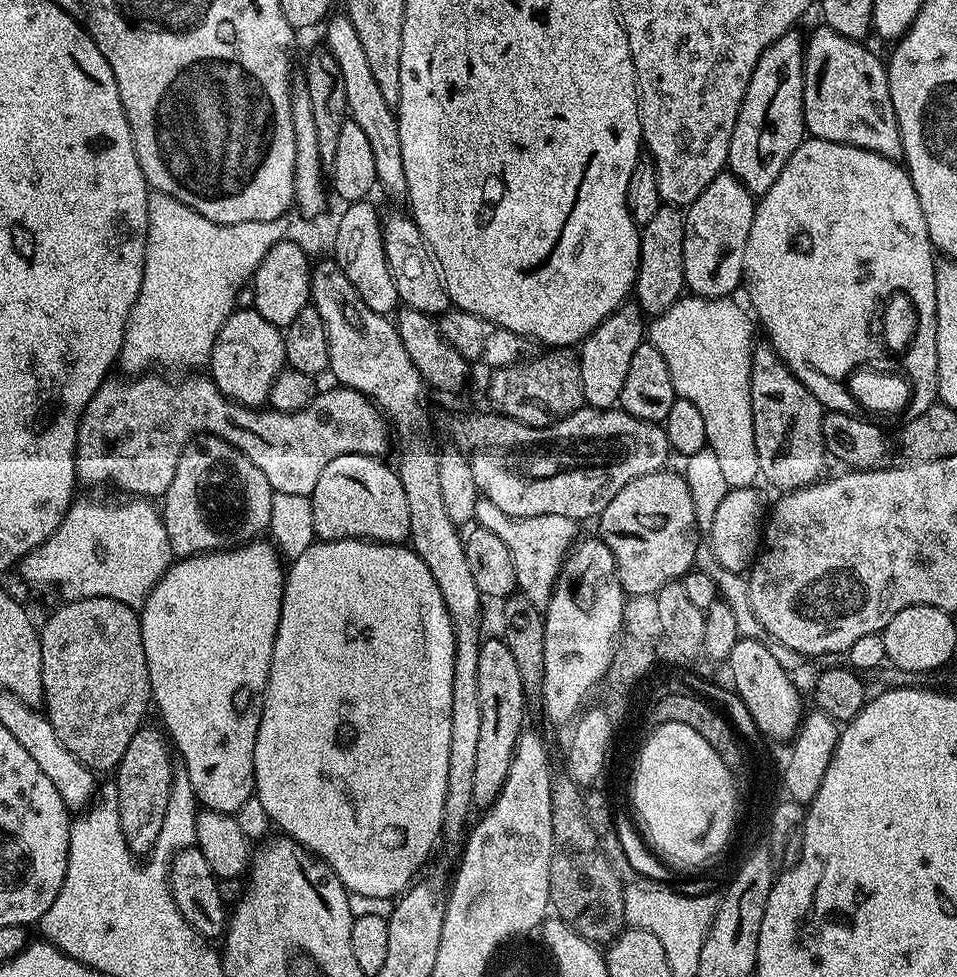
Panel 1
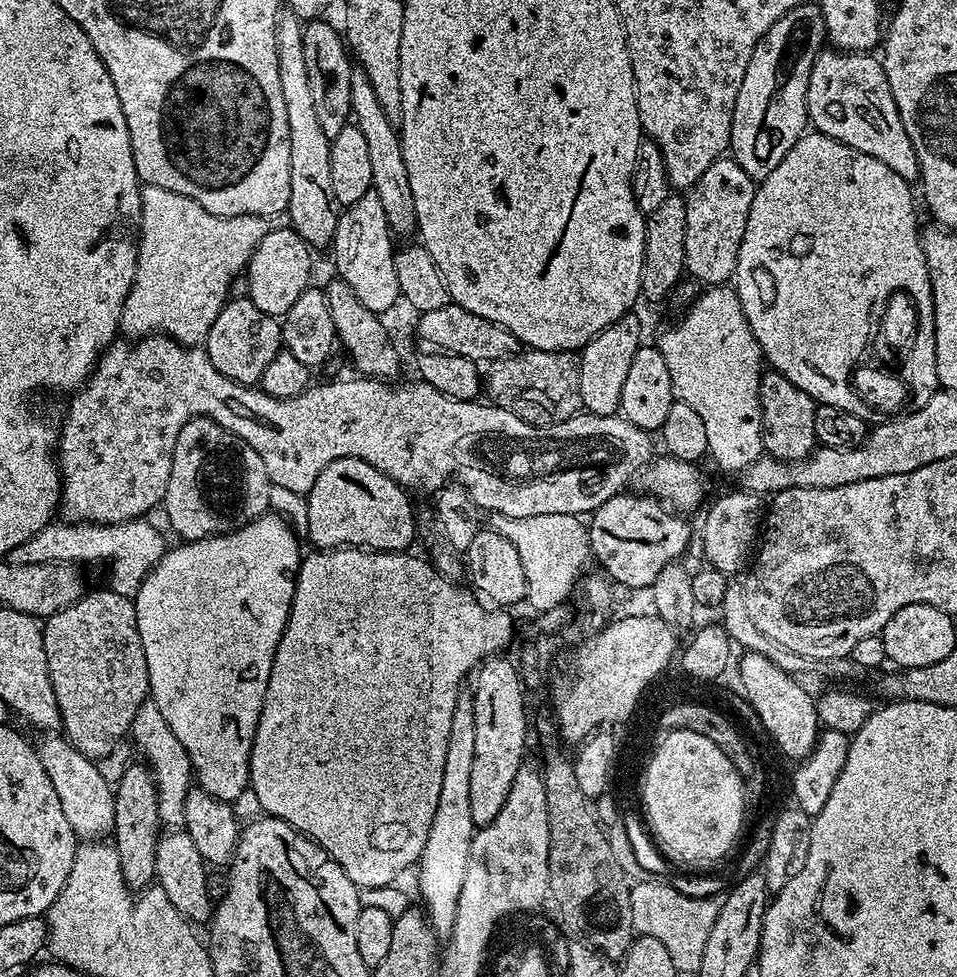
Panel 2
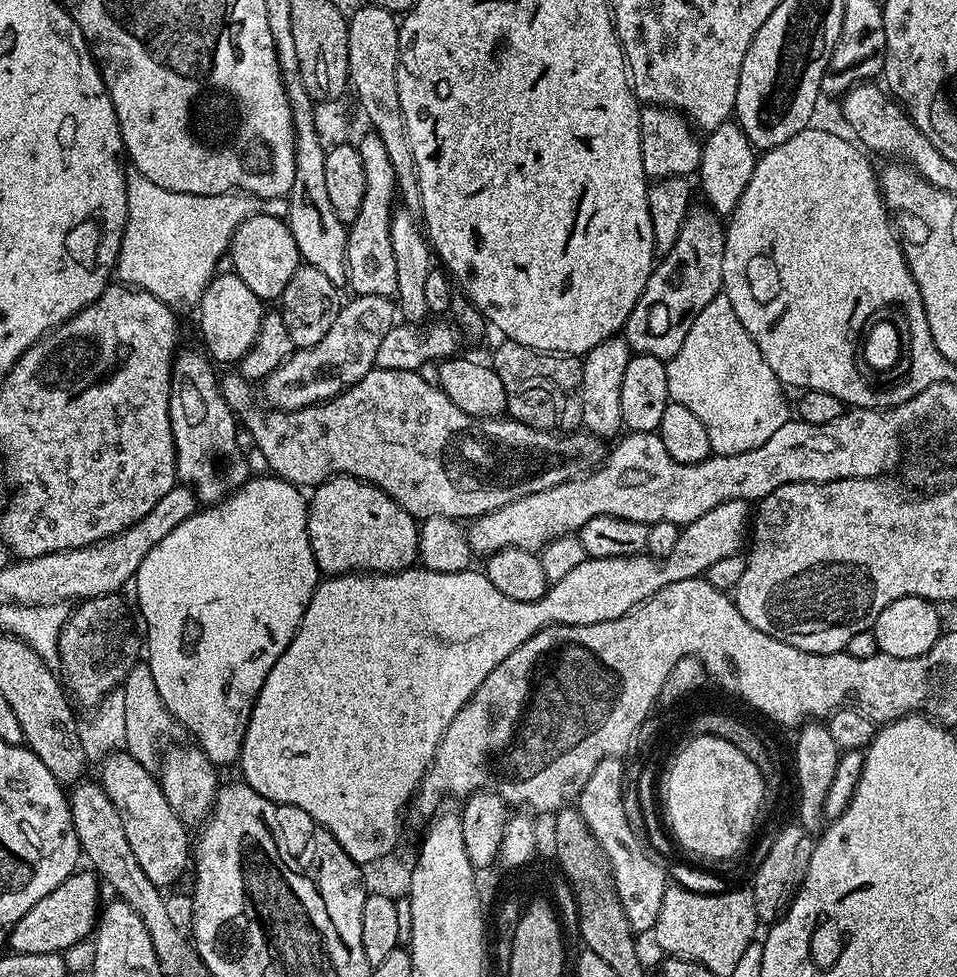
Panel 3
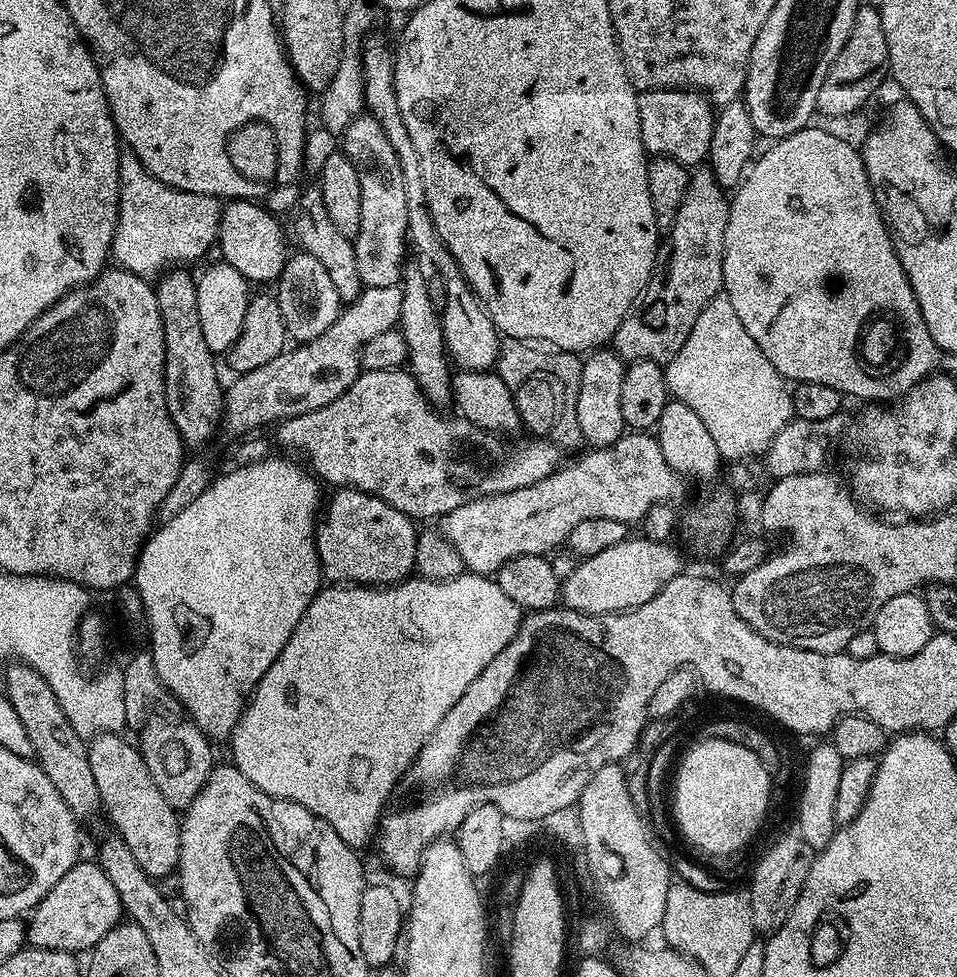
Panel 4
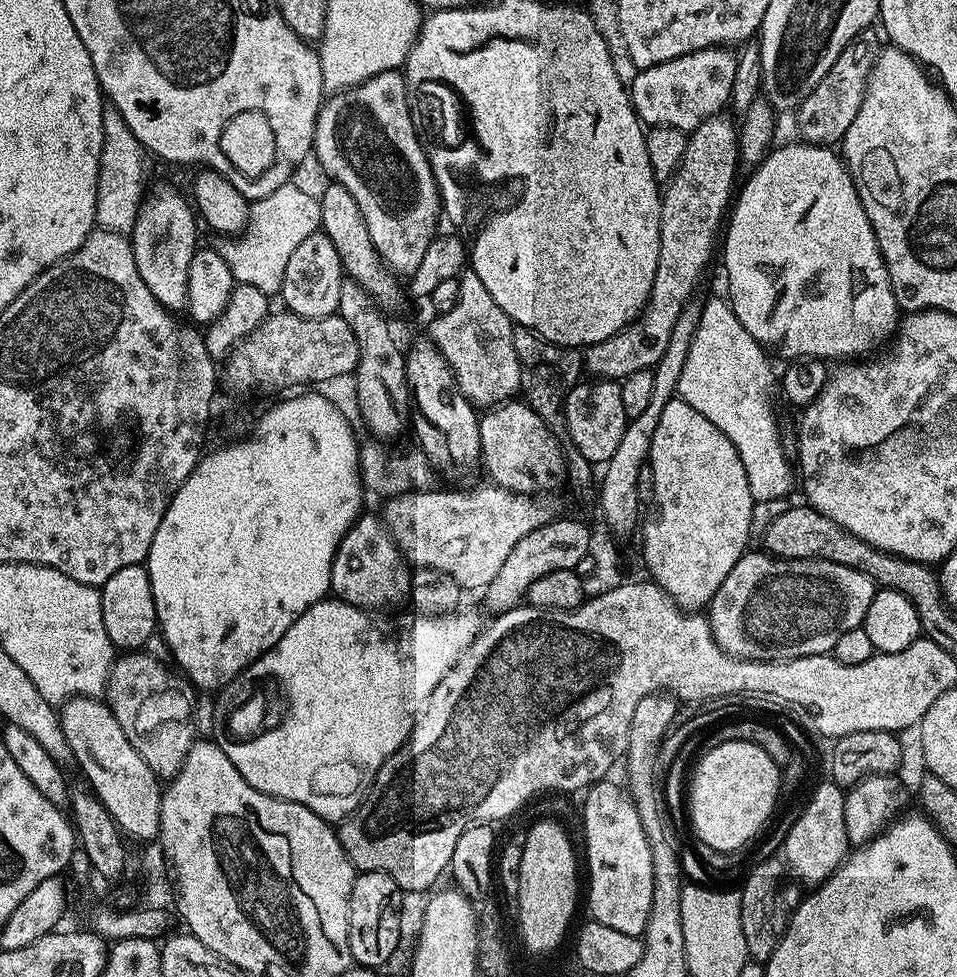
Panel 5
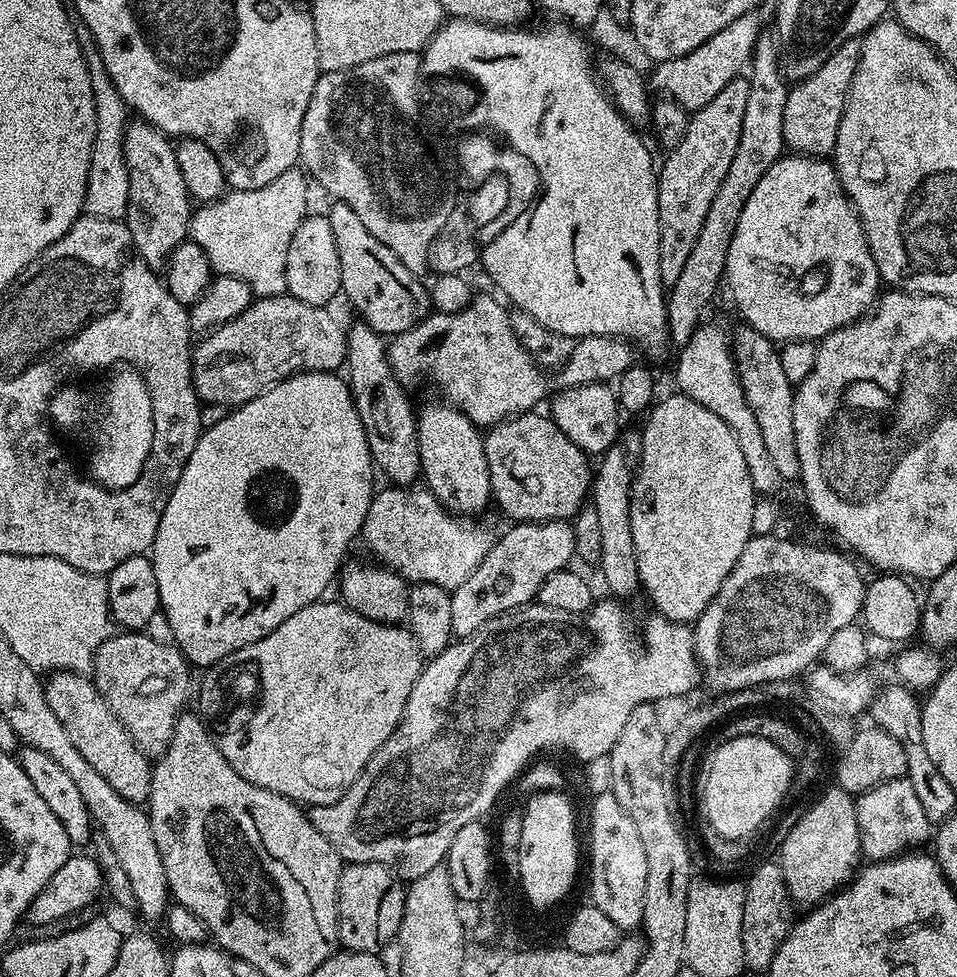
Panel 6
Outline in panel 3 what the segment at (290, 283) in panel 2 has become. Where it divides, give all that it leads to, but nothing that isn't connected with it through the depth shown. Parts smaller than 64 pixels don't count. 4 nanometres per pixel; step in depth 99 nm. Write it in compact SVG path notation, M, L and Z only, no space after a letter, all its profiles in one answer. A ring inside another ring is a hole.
M254 214L236 229L230 249L231 260L233 266L236 267L233 268L235 275L240 276L242 282L246 282L246 286L250 286L250 290L254 290L256 297L265 302L279 301L282 293L290 286L290 280L294 278L296 271L302 267L300 251L287 223L281 217L279 220L276 216L260 216L260 214Z

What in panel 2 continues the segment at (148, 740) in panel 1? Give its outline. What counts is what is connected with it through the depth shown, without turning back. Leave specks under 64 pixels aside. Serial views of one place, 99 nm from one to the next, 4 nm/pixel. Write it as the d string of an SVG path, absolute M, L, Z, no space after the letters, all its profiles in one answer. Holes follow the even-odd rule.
M139 764L123 772L119 782L116 782L114 795L115 826L112 831L112 838L116 840L114 851L127 889L135 892L155 879L158 826L160 827L157 784L149 771Z

